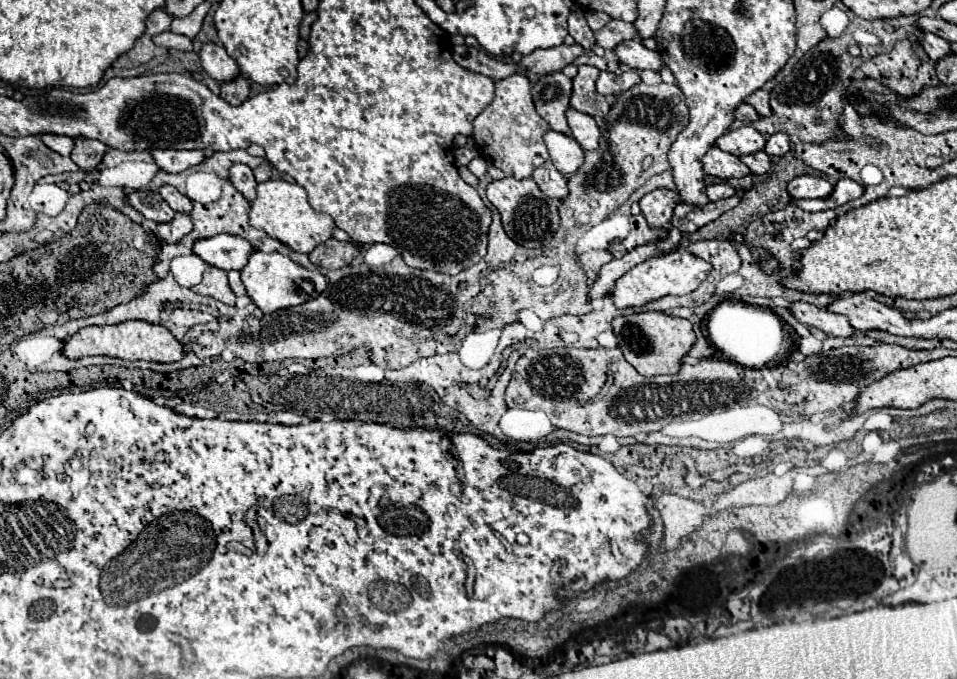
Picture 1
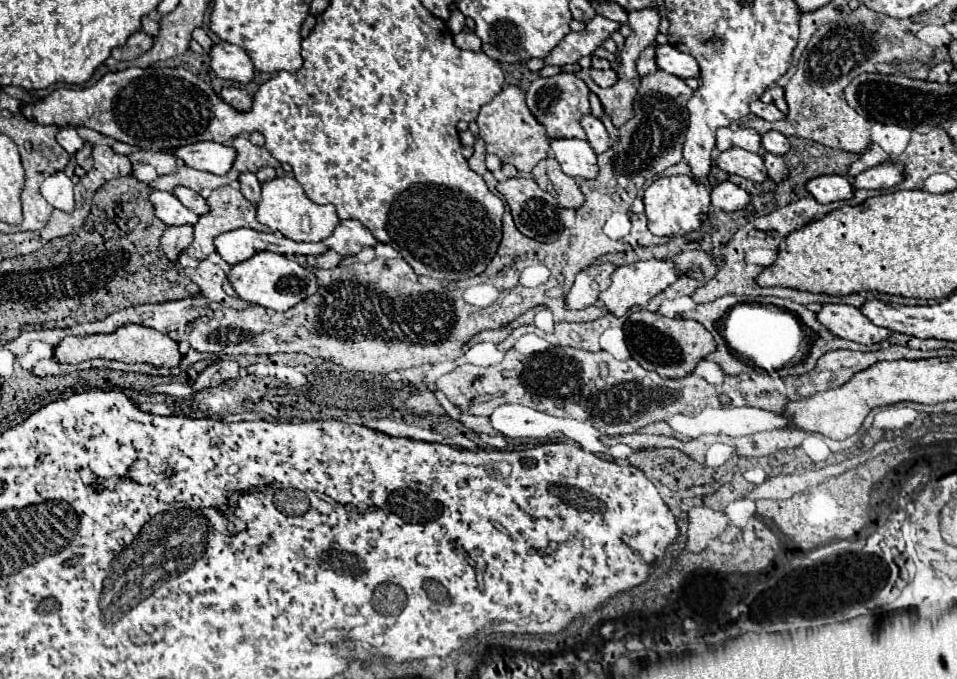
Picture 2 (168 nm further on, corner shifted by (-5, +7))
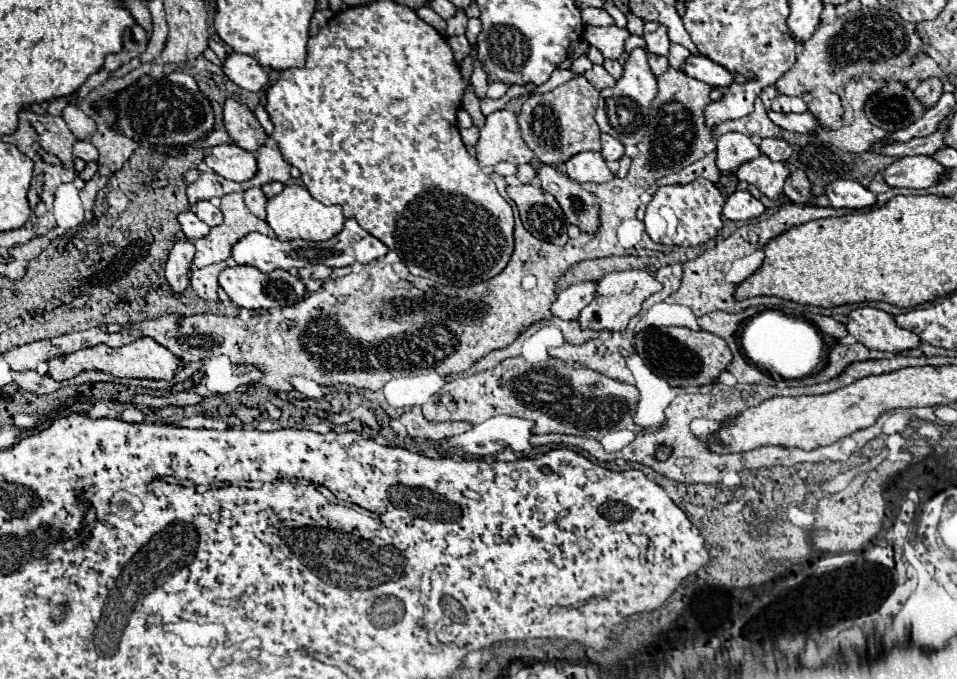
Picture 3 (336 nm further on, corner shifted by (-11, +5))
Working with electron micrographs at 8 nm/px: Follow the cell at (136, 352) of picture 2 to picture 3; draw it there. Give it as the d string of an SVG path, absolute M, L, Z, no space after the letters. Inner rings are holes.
M143 336L139 340L133 340L121 348L111 348L105 344L97 344L91 348L83 348L65 356L57 356L53 360L49 360L49 374L55 380L67 380L73 378L75 374L83 372L83 370L105 370L111 372L115 376L127 376L127 378L153 378L153 380L171 380L179 368L181 360L165 346L161 346L159 342L155 342L149 336Z

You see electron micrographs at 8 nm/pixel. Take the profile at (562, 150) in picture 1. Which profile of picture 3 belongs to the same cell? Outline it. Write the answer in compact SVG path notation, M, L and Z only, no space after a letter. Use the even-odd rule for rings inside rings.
M579 152L565 162L565 172L575 182L609 182L613 178L601 152Z

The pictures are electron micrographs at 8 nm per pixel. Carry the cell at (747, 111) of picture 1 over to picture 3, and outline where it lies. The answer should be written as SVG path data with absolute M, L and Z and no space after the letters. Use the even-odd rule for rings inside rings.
M769 110L767 114L769 114L769 118L771 118L779 128L783 128L783 130L807 134L807 132L813 132L813 130L817 128L817 120L813 118L811 112L803 112L803 114L785 114L785 112Z

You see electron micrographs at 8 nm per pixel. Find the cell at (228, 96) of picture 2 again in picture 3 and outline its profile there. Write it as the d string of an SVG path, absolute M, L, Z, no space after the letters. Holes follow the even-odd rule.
M229 98L225 102L223 124L225 124L225 130L231 136L231 140L243 150L255 152L265 142L265 132L263 132L261 124L257 122L253 110L233 98Z

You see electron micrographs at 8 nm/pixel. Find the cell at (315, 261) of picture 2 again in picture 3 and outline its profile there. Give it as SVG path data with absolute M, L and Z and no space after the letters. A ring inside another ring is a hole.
M315 264L315 266L305 266L298 270L301 279L315 278L315 280L325 280L331 276L331 268L325 264Z

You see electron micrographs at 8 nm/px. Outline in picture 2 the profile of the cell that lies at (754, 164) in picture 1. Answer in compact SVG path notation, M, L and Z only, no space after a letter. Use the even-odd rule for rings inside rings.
M765 152L763 158L765 158L765 166L767 166L767 172L769 172L769 178L773 182L777 182L777 184L783 182L783 178L787 178L787 166L785 166L783 158L775 156L775 154L769 154L769 152Z

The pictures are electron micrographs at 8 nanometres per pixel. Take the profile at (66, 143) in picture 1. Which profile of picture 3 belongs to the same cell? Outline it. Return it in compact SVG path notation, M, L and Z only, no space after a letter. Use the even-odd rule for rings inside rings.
M77 140L77 142L73 144L73 156L89 162L89 160L97 160L99 152L97 152L97 148L95 148L91 142L87 142L87 140Z

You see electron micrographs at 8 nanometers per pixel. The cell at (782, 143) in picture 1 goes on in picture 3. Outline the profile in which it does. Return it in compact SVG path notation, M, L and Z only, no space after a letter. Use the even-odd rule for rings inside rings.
M763 138L759 148L765 156L769 156L771 160L777 160L777 162L787 162L789 156L793 154L793 146L783 138Z

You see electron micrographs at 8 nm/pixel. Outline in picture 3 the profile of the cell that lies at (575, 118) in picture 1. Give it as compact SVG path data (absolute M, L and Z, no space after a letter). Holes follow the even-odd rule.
M601 134L601 146L603 146L601 154L605 160L619 160L625 152L623 144L617 138L613 138L611 134Z

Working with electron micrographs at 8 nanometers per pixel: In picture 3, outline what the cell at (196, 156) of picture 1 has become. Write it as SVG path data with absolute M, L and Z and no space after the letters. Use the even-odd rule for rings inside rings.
M221 144L209 148L203 162L219 176L235 182L245 182L253 178L257 170L255 156L235 144Z

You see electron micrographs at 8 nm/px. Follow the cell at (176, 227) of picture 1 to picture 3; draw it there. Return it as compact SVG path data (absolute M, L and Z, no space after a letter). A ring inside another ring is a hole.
M179 240L167 258L165 276L175 292L183 292L189 286L189 270L195 256L195 244L191 240Z

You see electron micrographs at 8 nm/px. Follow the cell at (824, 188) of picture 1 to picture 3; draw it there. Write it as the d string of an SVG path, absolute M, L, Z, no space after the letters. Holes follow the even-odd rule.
M835 180L827 184L825 196L833 208L869 208L877 202L875 194L855 180Z

